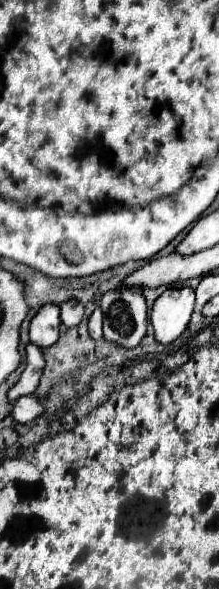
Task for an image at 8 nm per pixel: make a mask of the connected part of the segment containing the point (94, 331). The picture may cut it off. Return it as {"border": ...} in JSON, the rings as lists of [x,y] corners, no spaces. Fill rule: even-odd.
{"border":[[[96,308],[90,318],[88,318],[88,332],[92,338],[100,338],[102,336],[102,312],[100,308]]]}

